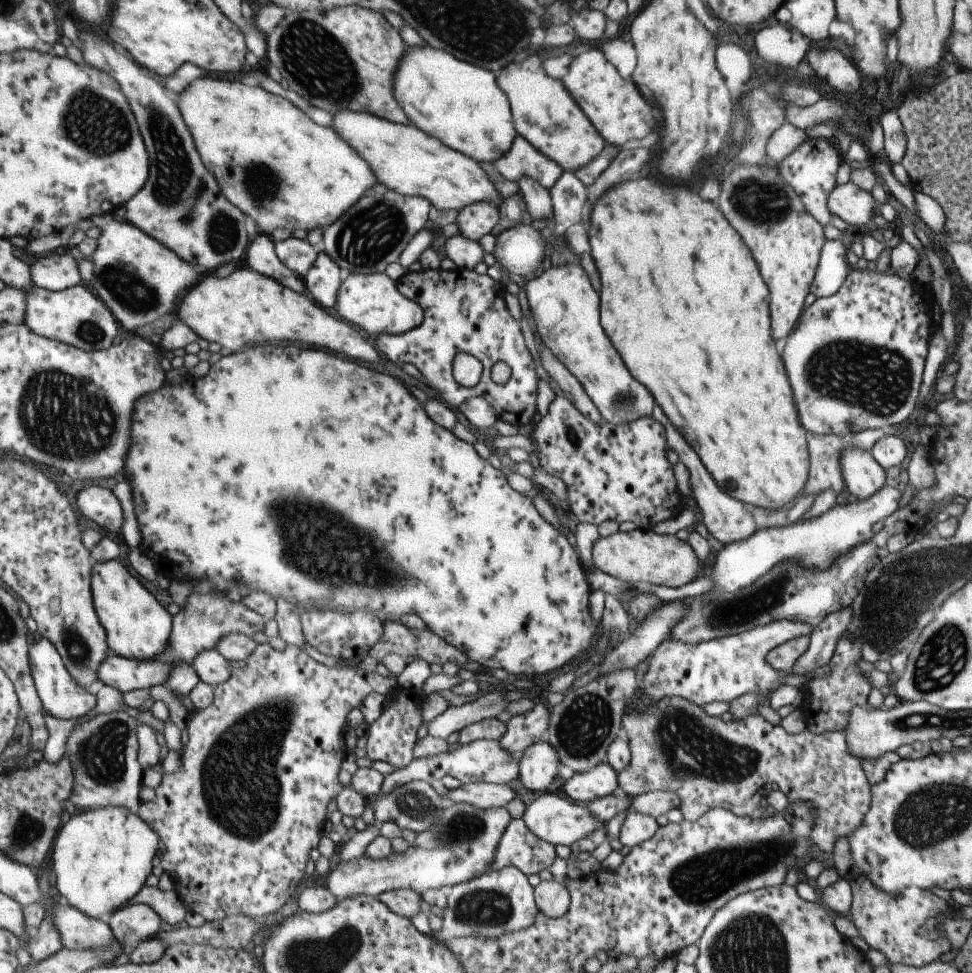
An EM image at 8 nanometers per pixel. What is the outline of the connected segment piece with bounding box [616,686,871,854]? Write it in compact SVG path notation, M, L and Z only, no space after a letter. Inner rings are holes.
M637 686L621 716L621 728L631 755L627 766L616 773L618 786L623 790L623 794L631 796L649 791L674 792L679 796L677 810L682 814L682 818L688 821L699 818L713 807L722 808L740 817L745 816L745 786L755 788L757 778L771 778L787 798L788 804L807 802L815 810L815 824L811 828L809 840L823 853L831 853L839 836L849 836L859 828L865 812L869 810L870 786L861 770L860 762L845 744L847 724L841 730L825 731L821 734L811 734L805 730L790 735L781 725L769 724L759 714L740 717L739 722L723 721L720 716L705 714L703 708L697 704L675 696L659 700L645 712L637 712L633 708L633 702L639 698L639 694L641 690Z

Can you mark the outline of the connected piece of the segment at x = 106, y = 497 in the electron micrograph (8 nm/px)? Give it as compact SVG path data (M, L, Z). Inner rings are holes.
M88 486L75 494L75 501L80 514L89 518L105 530L105 532L118 532L123 516L121 504L113 495L111 489Z

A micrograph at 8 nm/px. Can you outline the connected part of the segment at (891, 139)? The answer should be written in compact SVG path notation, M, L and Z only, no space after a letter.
M893 110L885 112L879 118L879 125L882 127L885 159L889 163L900 163L906 148L906 138L899 117Z

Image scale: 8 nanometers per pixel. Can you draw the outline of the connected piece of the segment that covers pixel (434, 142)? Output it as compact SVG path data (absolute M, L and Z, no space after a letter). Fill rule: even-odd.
M339 112L331 120L331 130L375 166L371 172L377 182L397 194L421 196L439 210L458 211L477 200L497 207L503 202L501 194L487 178L487 172L476 160L443 146L437 138L423 134L415 126L389 122L363 112Z

